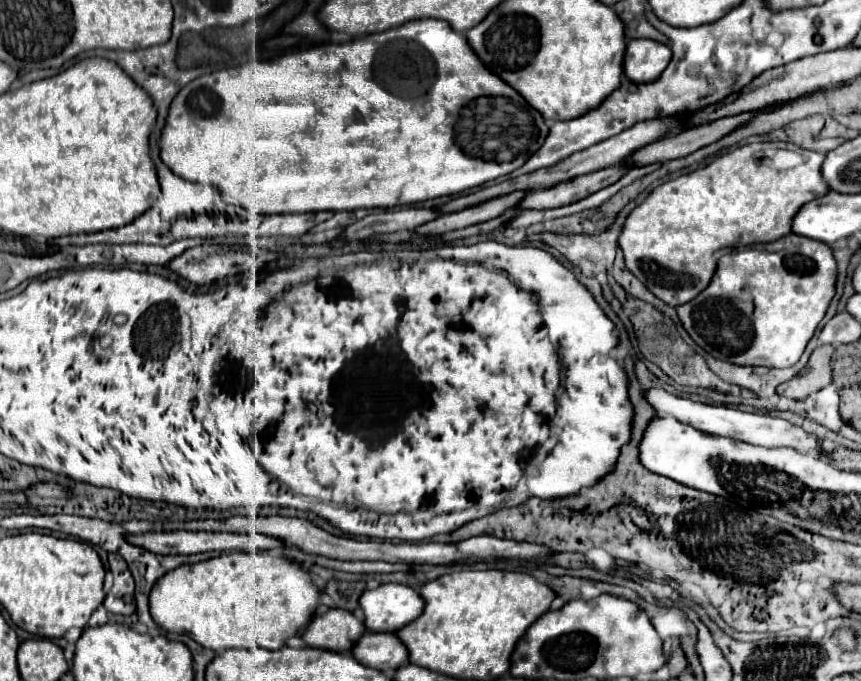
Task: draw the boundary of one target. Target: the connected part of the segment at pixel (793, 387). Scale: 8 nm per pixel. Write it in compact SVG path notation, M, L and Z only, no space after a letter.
M833 346L817 348L809 358L807 368L799 376L791 378L789 382L779 384L777 394L793 398L793 400L803 400L811 392L817 392L829 386L831 384L831 364L829 362L831 362L833 350L835 350Z

